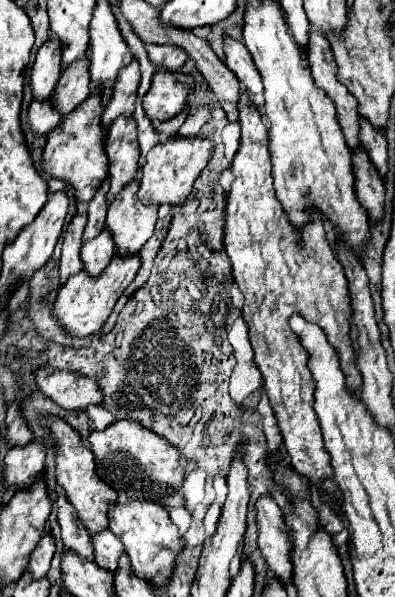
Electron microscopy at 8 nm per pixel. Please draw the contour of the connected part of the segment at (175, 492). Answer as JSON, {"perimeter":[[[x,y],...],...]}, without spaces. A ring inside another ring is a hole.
{"perimeter":[[[118,420],[106,430],[92,430],[88,436],[98,476],[118,492],[118,502],[148,500],[164,508],[184,506],[180,454],[166,440],[154,436],[140,422]],[[140,448],[140,450],[138,450]]]}

